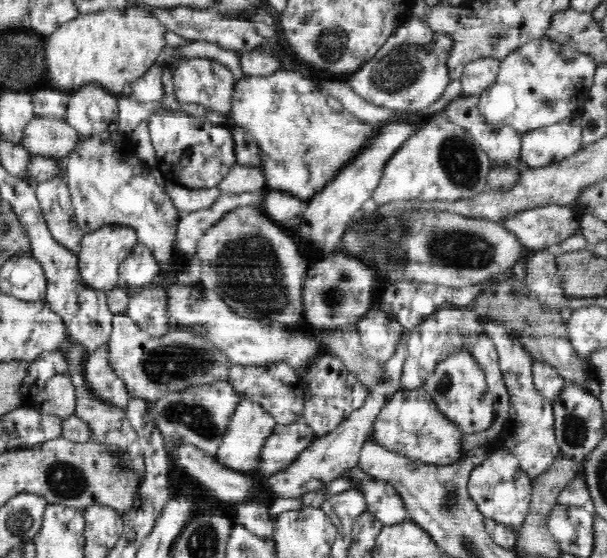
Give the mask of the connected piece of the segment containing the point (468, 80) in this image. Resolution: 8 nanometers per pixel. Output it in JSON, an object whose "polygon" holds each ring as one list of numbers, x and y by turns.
{"polygon":[[492,57,478,58,465,65,461,75,462,96,479,96,494,82,499,72,500,60]]}

